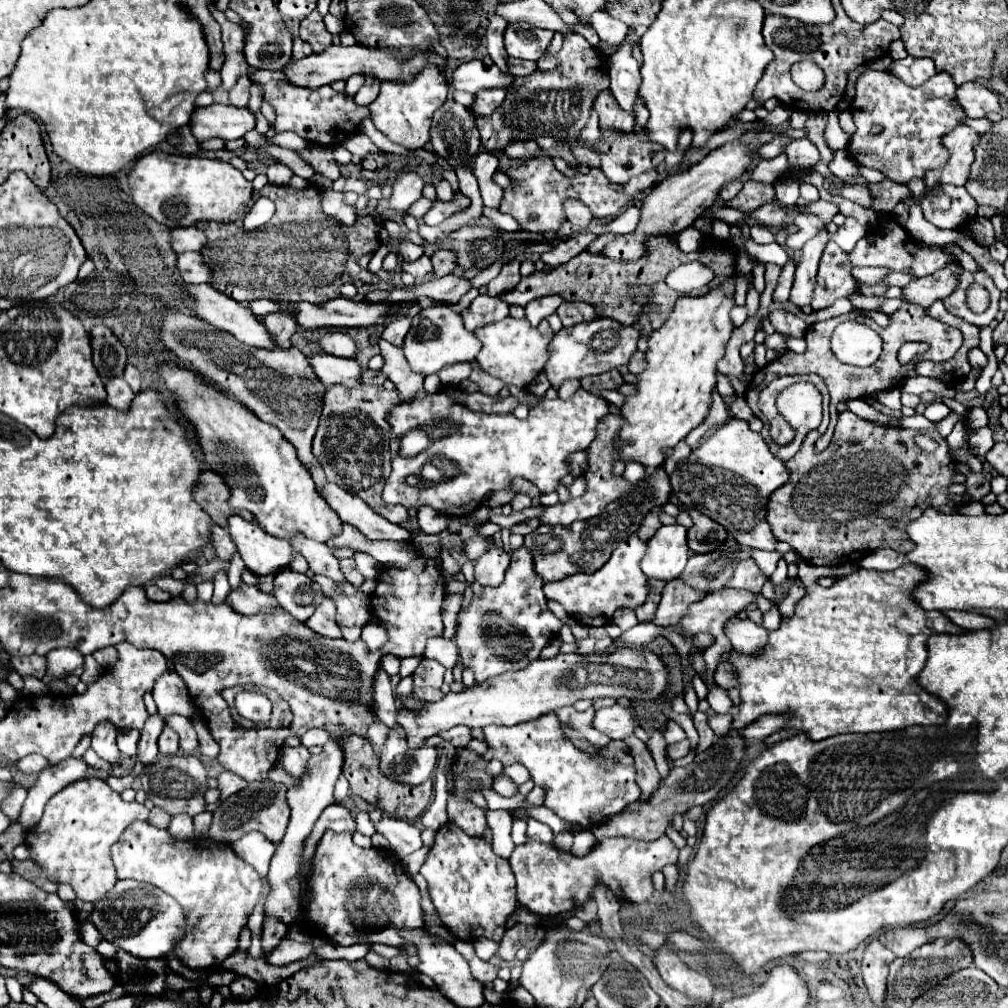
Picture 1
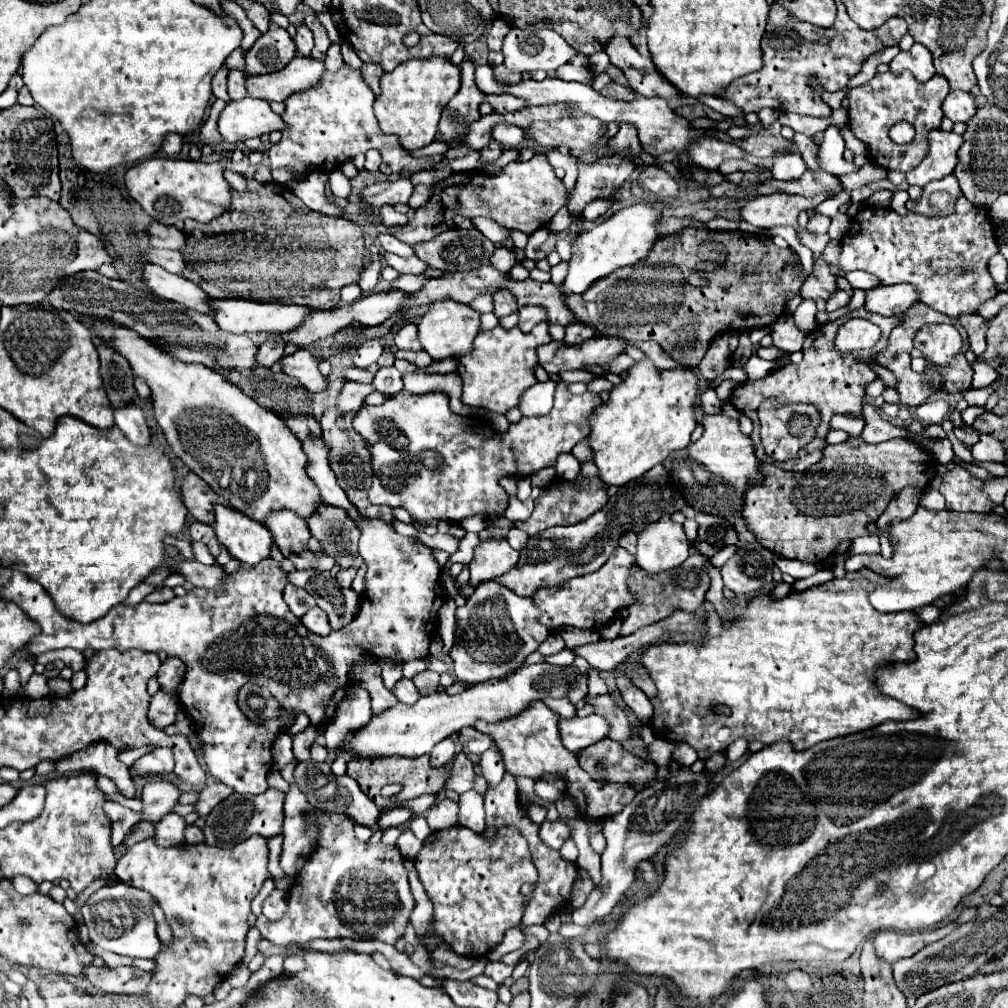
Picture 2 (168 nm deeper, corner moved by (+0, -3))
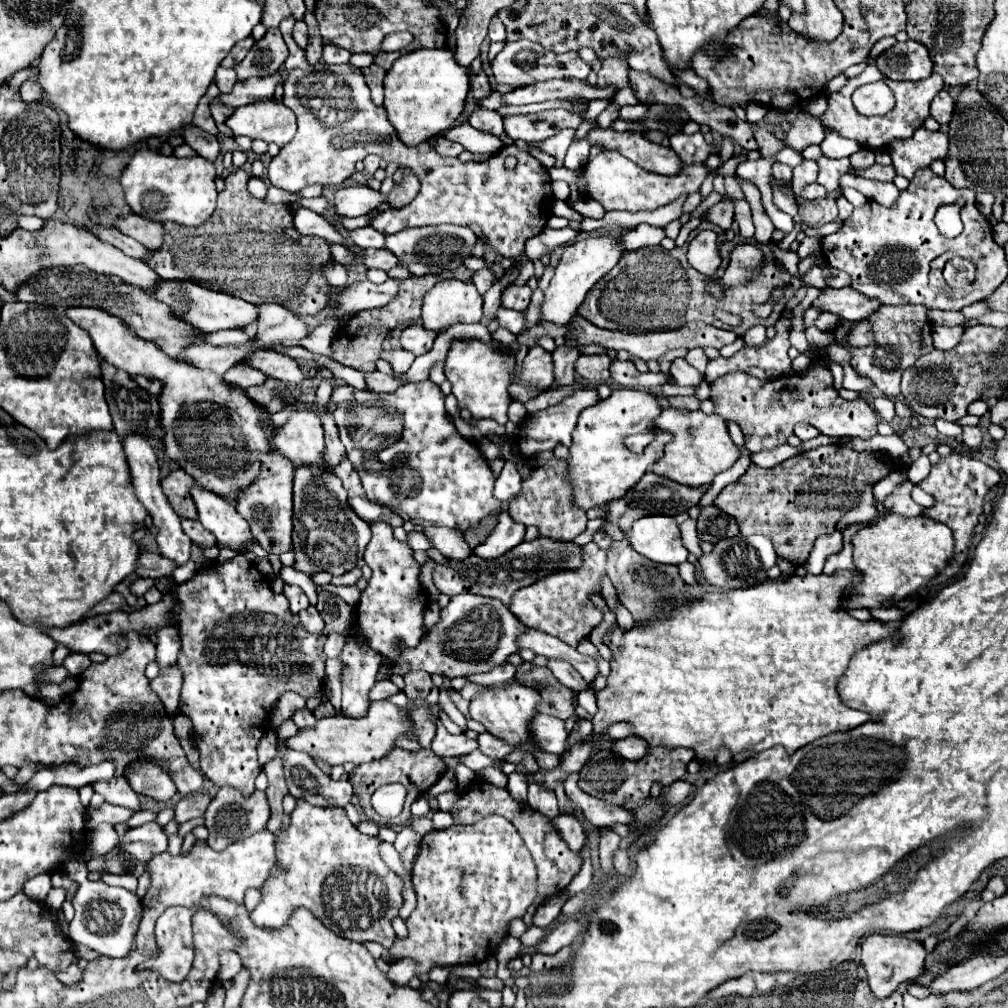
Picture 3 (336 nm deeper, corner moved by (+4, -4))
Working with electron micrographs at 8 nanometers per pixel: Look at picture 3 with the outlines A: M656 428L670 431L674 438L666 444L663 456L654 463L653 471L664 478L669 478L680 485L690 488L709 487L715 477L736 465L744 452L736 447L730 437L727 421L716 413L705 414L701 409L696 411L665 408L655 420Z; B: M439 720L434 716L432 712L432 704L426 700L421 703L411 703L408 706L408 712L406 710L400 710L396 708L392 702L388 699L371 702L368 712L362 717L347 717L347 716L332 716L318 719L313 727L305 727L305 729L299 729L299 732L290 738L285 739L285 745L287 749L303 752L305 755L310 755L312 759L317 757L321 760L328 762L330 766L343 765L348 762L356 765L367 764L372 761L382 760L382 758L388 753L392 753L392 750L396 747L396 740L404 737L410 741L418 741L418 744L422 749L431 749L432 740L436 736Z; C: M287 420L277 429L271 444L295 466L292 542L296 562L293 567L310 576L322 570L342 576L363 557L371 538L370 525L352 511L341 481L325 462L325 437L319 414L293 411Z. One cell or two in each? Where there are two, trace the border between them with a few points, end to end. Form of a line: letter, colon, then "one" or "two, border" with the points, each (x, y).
A: one
B: one
C: two, border (295, 467), (318, 467), (324, 471), (331, 471)

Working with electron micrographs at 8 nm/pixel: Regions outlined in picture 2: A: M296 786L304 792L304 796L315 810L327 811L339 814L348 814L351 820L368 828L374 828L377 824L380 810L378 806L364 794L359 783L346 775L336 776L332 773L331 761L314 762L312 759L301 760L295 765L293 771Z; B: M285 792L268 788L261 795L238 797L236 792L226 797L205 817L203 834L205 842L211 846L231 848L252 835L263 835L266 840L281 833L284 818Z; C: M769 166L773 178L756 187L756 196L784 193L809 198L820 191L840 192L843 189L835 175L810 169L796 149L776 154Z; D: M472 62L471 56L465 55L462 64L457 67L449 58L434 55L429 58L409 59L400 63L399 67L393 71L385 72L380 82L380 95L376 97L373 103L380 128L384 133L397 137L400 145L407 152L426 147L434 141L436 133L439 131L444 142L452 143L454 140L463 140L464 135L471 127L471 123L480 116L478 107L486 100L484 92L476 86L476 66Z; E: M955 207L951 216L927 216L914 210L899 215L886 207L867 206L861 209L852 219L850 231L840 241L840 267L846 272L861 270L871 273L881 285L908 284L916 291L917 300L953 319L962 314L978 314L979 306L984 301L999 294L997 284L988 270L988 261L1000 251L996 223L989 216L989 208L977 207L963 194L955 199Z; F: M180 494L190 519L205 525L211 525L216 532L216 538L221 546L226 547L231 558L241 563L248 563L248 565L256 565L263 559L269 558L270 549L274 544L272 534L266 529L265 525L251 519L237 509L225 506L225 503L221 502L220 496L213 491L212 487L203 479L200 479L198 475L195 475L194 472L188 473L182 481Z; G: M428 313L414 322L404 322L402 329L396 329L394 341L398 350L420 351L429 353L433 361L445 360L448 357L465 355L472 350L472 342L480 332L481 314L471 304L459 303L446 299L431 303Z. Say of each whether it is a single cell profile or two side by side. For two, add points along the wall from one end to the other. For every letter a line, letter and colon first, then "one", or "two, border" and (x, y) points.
A: one
B: one
C: two, border (809, 168), (798, 177), (789, 180), (773, 178)
D: two, border (459, 66), (459, 89), (441, 111), (438, 122), (439, 130)
E: one
F: two, border (221, 502), (216, 503), (212, 508), (213, 522), (211, 525)
G: two, border (417, 321), (418, 340), (423, 349)

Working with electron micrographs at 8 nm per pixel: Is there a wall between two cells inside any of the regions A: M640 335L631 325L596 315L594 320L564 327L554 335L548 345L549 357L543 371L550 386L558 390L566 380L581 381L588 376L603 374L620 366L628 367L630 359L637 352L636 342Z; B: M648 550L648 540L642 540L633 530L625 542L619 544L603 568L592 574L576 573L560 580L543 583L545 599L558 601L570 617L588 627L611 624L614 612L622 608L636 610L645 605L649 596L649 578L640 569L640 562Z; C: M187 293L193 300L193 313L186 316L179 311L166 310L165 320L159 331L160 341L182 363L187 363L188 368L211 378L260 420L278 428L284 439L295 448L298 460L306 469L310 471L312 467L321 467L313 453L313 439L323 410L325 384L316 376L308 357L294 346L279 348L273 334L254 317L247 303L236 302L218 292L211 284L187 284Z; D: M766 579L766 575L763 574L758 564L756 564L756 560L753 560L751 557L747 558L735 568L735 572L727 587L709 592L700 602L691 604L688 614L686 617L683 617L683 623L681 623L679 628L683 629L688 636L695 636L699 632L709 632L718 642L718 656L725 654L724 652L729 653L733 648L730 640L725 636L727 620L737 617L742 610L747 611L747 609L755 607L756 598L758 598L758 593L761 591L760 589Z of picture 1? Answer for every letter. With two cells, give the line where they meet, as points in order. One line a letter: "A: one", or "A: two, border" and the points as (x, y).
A: one
B: one
C: two, border (192, 313), (215, 327), (224, 329), (245, 346), (262, 347), (264, 349), (278, 347)
D: two, border (727, 587), (749, 588), (757, 593)

